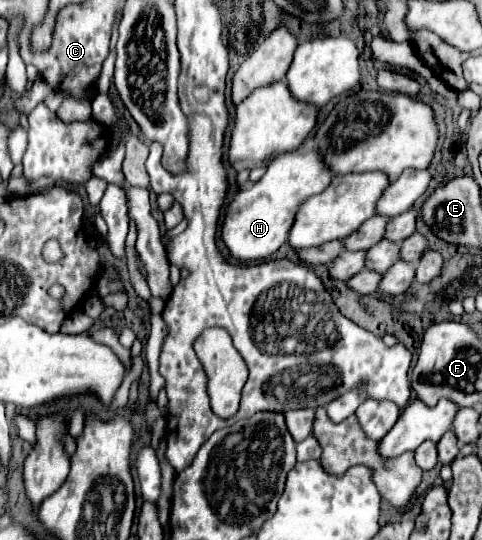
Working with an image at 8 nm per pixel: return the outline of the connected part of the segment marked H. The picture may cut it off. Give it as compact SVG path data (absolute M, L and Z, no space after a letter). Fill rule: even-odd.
M295 150L273 158L263 178L251 188L247 186L245 190L239 190L225 210L221 240L229 254L239 262L257 262L271 256L275 250L279 250L281 244L287 242L287 228L291 228L291 222L295 220L299 202L311 194L319 194L329 186L331 178L333 174L327 172L323 162L319 162L319 154L315 154L315 150L307 154Z

